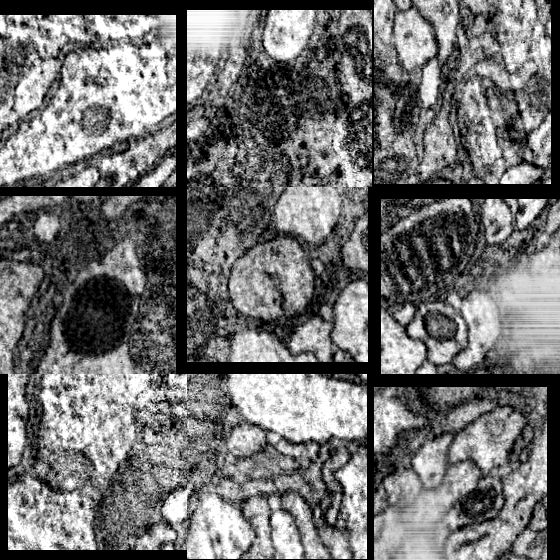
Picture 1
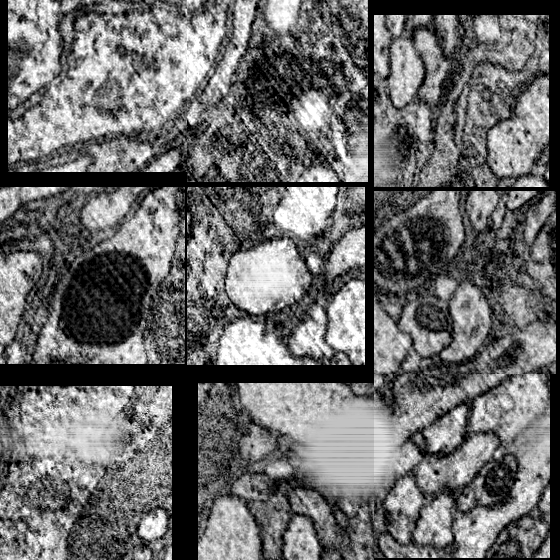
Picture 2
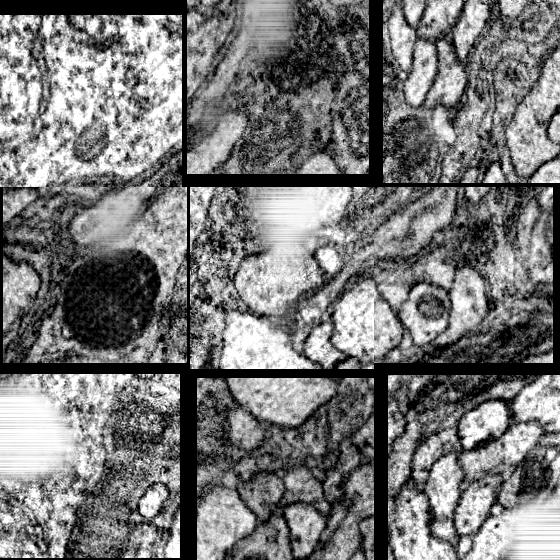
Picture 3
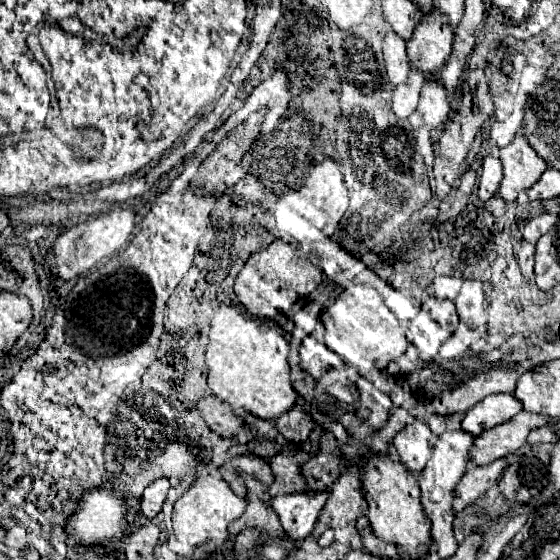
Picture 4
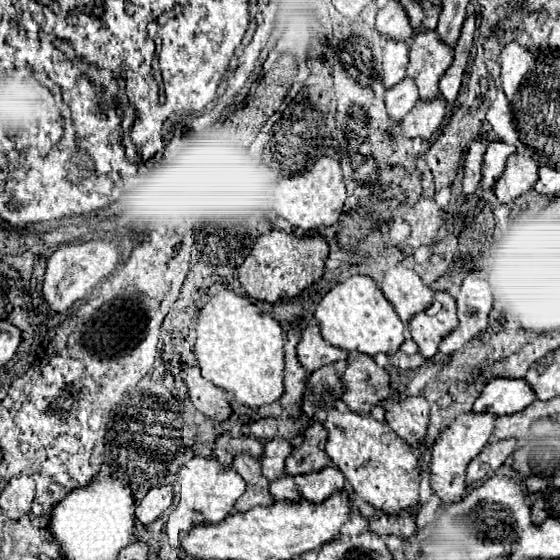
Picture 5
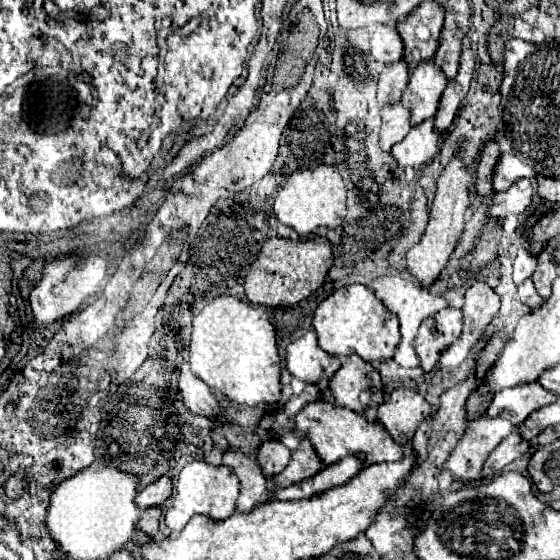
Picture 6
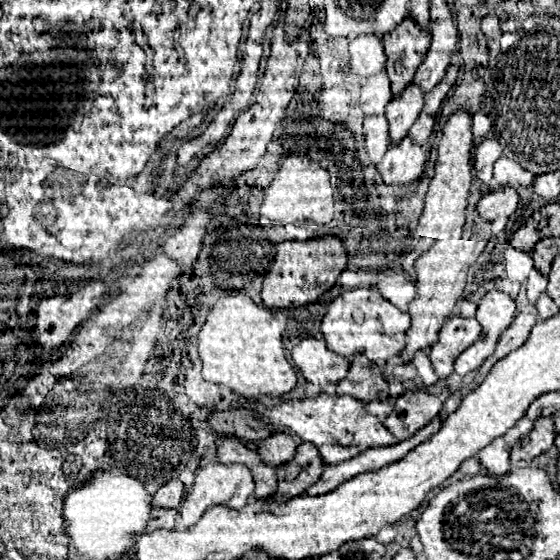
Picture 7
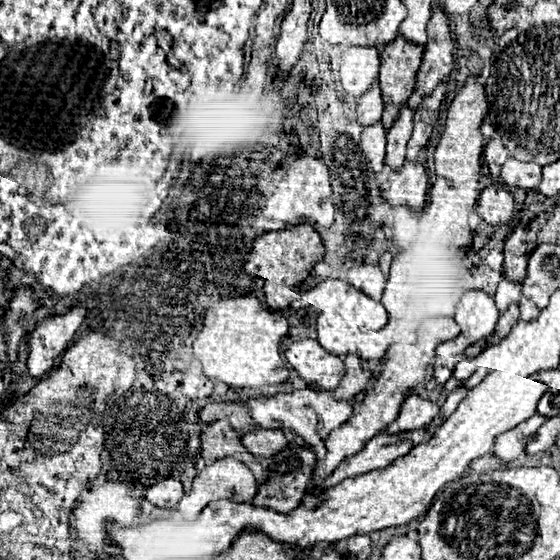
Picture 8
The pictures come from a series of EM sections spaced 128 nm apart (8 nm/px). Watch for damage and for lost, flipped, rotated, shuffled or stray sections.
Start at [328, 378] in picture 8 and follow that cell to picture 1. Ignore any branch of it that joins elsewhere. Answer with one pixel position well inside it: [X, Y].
[314, 336]

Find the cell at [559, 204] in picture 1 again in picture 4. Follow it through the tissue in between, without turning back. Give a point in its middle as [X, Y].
[526, 256]

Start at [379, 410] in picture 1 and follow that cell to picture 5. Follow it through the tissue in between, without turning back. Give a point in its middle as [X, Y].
[239, 348]

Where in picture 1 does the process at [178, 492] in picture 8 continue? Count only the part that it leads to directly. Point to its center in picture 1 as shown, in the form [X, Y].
[177, 509]

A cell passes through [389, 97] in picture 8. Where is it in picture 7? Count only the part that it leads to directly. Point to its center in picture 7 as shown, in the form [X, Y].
[408, 43]

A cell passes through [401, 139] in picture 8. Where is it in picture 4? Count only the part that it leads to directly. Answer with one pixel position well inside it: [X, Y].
[430, 48]

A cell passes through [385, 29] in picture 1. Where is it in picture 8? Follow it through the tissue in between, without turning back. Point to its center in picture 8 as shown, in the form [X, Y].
[371, 107]

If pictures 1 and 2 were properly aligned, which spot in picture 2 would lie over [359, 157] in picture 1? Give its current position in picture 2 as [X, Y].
[356, 143]

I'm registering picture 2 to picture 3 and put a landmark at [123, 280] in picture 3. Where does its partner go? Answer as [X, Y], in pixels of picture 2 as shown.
[118, 282]

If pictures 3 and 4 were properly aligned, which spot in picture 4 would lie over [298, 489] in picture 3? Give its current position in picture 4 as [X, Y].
[288, 485]

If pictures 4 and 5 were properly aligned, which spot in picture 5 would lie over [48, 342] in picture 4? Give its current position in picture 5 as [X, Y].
[49, 351]

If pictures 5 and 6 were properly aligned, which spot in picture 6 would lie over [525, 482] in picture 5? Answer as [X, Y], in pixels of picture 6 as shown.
[526, 491]

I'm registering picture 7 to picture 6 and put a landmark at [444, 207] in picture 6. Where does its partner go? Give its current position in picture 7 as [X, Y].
[431, 204]

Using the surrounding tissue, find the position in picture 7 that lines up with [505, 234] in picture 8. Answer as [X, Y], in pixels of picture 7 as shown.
[504, 236]

